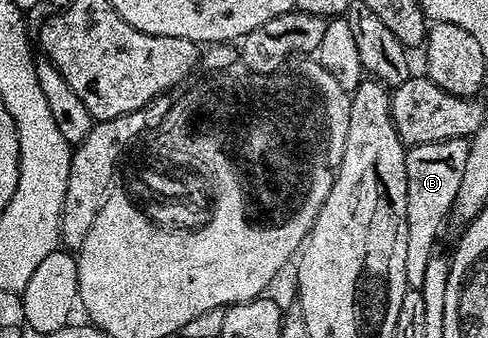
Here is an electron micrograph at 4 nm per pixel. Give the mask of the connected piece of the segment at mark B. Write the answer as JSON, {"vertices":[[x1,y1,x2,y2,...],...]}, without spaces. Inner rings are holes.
{"vertices":[[445,139,437,143,412,145,407,149,407,234,405,235,405,279,413,289,422,289,425,266,436,252,435,240,451,215,451,208,465,175,465,159,469,159,470,140]]}

